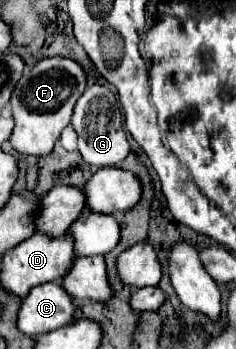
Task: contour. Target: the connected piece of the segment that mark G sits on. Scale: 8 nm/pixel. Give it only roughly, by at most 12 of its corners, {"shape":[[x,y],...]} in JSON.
{"shape":[[102,85],[78,99],[72,129],[88,165],[130,153],[120,101]]}

